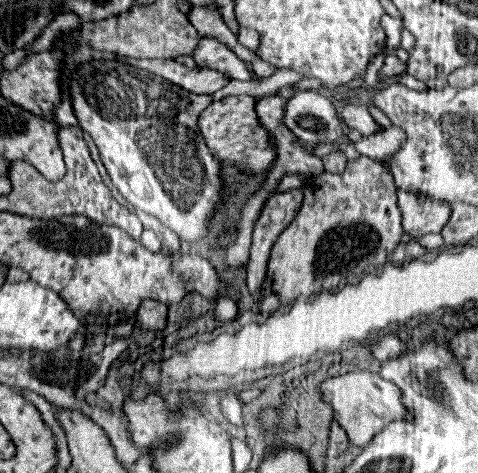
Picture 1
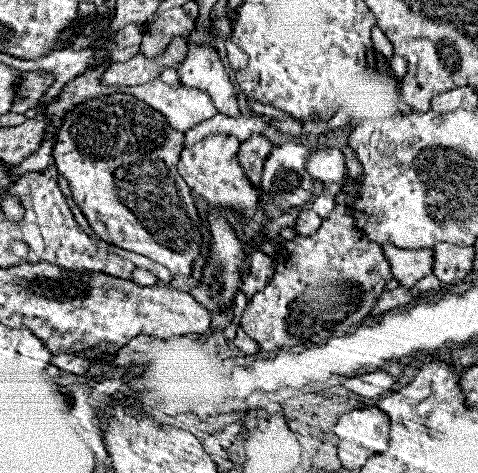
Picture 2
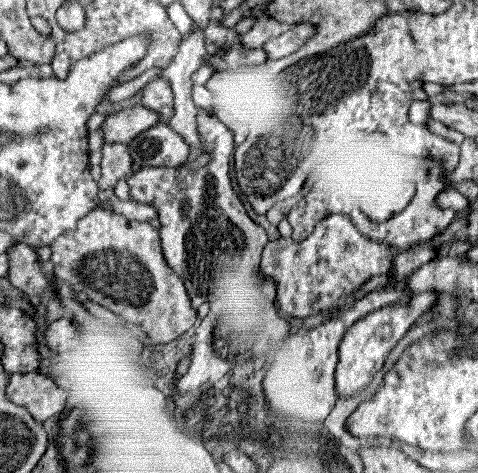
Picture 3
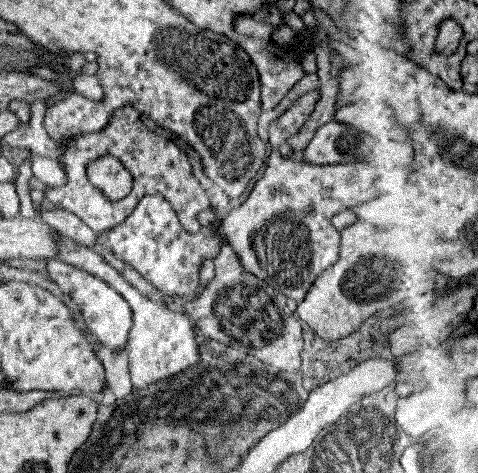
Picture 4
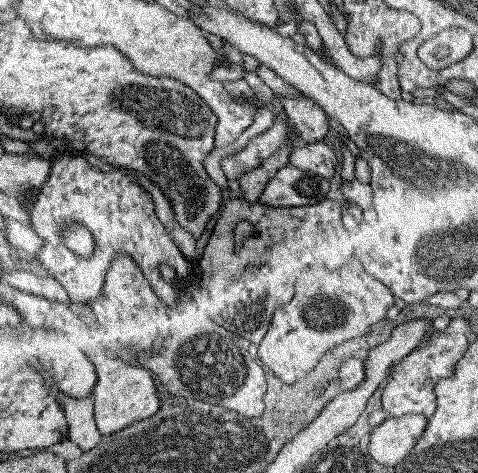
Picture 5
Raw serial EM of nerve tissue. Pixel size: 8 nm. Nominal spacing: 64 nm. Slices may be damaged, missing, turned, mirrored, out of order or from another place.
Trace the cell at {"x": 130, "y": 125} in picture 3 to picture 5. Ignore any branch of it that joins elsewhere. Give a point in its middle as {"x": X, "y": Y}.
{"x": 320, "y": 159}

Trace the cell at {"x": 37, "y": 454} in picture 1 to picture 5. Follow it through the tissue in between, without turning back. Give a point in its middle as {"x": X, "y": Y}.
{"x": 10, "y": 412}

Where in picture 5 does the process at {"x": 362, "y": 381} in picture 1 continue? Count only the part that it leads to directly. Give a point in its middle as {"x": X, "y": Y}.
{"x": 395, "y": 436}

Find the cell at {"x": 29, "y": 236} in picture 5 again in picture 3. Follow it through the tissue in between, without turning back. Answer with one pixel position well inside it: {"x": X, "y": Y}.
{"x": 455, "y": 201}

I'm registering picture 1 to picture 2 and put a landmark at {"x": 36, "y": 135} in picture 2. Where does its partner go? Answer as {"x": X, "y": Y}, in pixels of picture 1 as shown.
{"x": 38, "y": 85}

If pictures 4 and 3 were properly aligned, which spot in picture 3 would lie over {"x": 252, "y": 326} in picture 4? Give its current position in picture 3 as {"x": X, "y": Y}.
{"x": 232, "y": 338}

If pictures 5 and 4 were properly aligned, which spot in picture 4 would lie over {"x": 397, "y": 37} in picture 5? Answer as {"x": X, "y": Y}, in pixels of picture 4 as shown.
{"x": 469, "y": 28}

